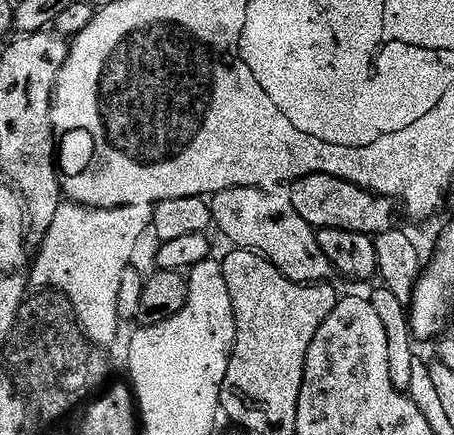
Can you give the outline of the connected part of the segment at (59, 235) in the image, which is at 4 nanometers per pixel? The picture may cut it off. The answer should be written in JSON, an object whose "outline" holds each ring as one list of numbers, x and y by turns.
{"outline":[[70,201,60,202,57,214,53,216,53,225,49,225,47,234,42,236,41,243,43,248,39,251,39,256,35,259,35,268,29,271,29,279,36,288,50,289,53,291,59,291,62,295,69,300,72,309,75,311,75,316,79,322,79,326,82,327,83,332,87,334,87,340,90,343,94,343,96,347,100,349,107,349,107,346,114,341,119,335,119,328,121,328,121,322,117,313,117,301,118,294,121,288,121,275,124,273,127,267,132,266,135,250,139,247,139,238,143,234,148,234,151,226,151,211,141,207,114,207,113,209,101,209,100,207,82,207,80,203,72,203]]}

